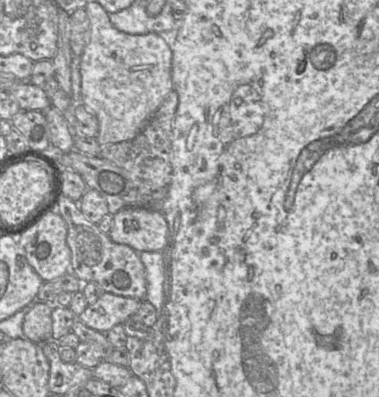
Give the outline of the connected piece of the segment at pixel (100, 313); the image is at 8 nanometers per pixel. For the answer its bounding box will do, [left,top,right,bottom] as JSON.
[77,292,141,333]

